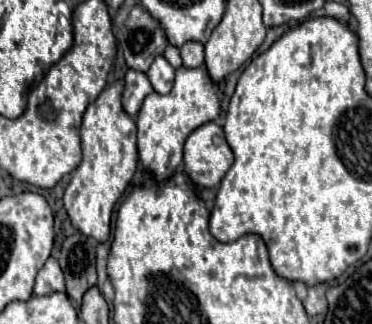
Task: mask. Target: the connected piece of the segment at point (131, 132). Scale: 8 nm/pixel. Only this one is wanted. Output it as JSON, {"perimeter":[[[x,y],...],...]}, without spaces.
{"perimeter":[[[122,81],[106,87],[100,97],[88,105],[80,129],[82,137],[82,163],[74,169],[72,181],[64,191],[64,207],[72,225],[86,237],[104,243],[110,237],[110,219],[114,205],[124,195],[138,169],[136,151],[136,123],[124,113],[120,105]]]}

